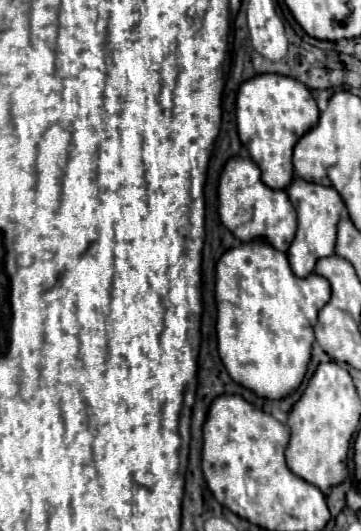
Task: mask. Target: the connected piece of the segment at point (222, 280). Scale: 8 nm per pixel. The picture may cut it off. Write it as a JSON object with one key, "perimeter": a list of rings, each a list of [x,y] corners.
{"perimeter":[[[258,237],[228,249],[216,265],[218,353],[230,377],[260,397],[280,399],[304,379],[318,309],[330,299],[330,283],[318,273],[296,277],[286,253]]]}

